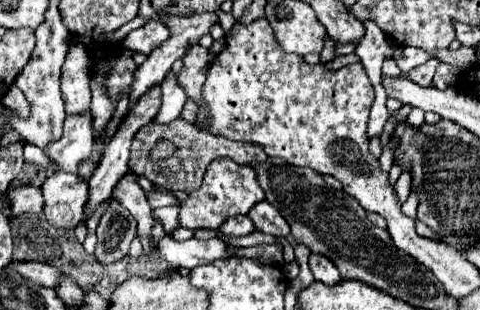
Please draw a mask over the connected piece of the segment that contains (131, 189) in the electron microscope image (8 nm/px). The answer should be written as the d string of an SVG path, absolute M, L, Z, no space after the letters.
M128 171L122 181L118 181L116 189L114 189L114 197L118 197L118 201L122 201L122 205L132 213L132 217L138 221L138 229L136 235L144 247L144 253L154 253L154 241L150 237L152 229L154 229L154 217L152 217L152 207L148 205L146 197L144 197L144 189L134 181L134 173Z

